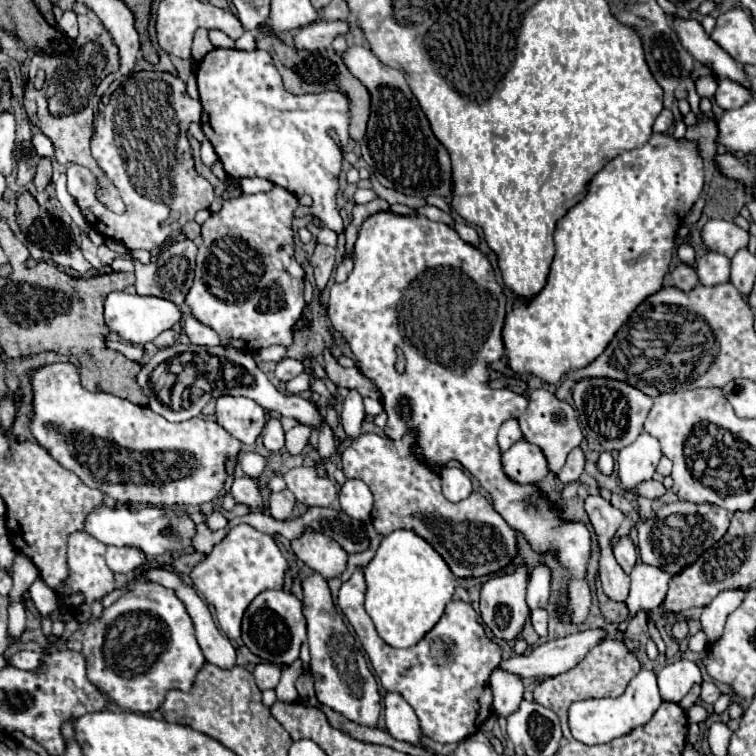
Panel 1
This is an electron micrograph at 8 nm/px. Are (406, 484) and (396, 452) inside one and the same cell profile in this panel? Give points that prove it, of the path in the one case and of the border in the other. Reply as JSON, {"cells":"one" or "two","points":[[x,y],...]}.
{"cells":"one","points":[[391,473]]}

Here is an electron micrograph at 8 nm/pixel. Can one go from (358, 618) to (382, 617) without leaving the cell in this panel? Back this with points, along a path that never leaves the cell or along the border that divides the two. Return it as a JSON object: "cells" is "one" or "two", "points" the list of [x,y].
{"cells":"two","points":[[364,567],[363,574],[366,582],[364,607],[373,621],[377,634],[385,644],[398,649],[416,647],[436,625]]}

